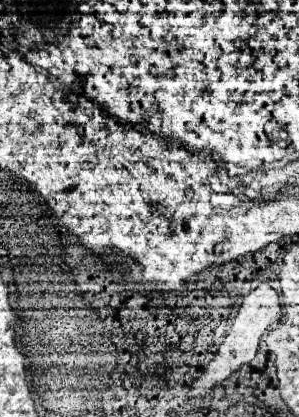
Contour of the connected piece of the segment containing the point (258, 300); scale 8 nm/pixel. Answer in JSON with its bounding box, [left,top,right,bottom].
[188,282,282,396]

